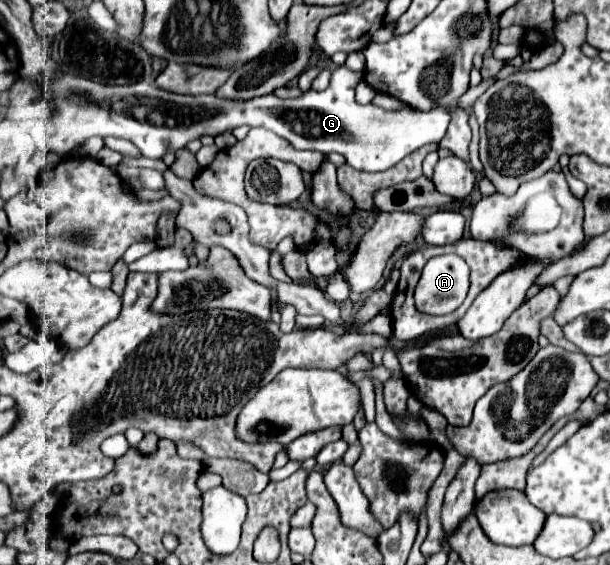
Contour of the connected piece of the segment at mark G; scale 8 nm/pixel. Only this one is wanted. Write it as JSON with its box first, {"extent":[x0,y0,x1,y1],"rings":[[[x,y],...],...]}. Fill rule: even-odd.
{"extent":[43,65,450,171],"rings":[[[343,65],[333,69],[331,83],[325,91],[309,89],[293,99],[281,99],[269,93],[249,101],[219,99],[217,95],[177,95],[149,83],[125,87],[101,85],[63,71],[53,73],[53,79],[43,81],[43,85],[51,89],[51,97],[57,105],[57,113],[49,119],[49,125],[61,139],[57,141],[61,155],[67,155],[75,143],[79,145],[91,135],[113,135],[131,141],[145,157],[161,159],[163,153],[175,153],[201,135],[215,137],[227,129],[249,125],[265,127],[297,149],[341,153],[357,171],[385,171],[415,149],[443,139],[450,122],[447,108],[438,105],[431,111],[385,111],[373,103],[359,105],[355,101],[355,88],[362,79],[363,73],[352,72]]]}

